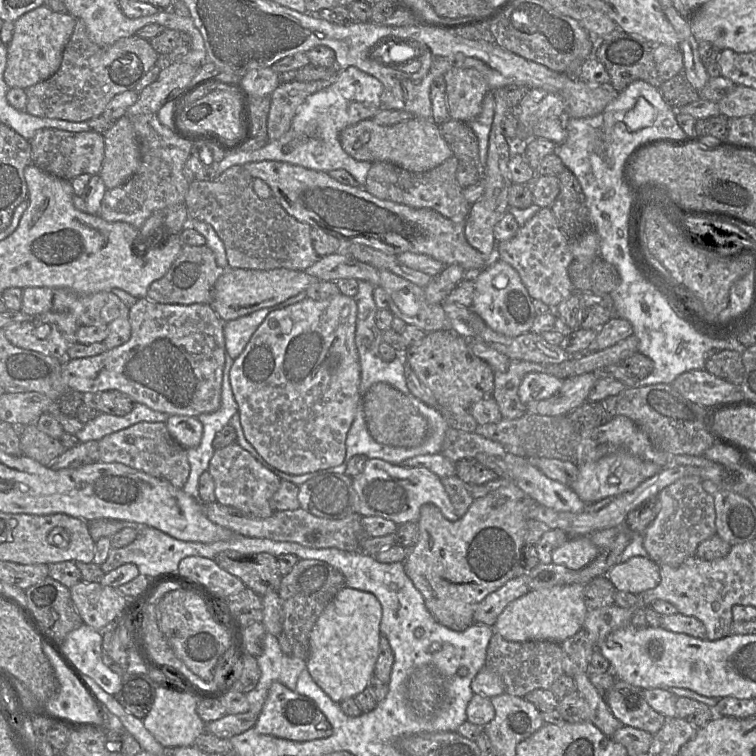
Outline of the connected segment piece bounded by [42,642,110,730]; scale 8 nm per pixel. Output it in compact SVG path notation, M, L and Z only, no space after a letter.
M42 642L42 649L56 674L56 693L44 704L51 713L48 718L67 721L73 727L91 725L105 729L110 719L104 708L49 645Z

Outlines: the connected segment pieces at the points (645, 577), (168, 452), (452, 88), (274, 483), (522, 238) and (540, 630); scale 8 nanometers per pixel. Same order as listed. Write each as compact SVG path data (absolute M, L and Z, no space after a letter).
M631 557L623 563L617 563L606 574L617 591L640 594L649 589L655 588L660 583L659 565L648 557Z
M139 422L104 436L98 441L99 461L122 463L153 477L165 479L182 489L190 472L187 449L170 435L164 422Z
M450 68L445 74L447 107L452 119L469 122L481 111L482 101L490 88L474 68Z
M237 442L216 449L207 470L214 481L216 501L234 507L256 518L268 518L274 510L270 506L273 494L278 490L281 479L262 466L248 451Z
M550 207L540 208L530 220L520 226L512 239L497 242L497 249L499 259L510 264L519 273L531 298L543 301L550 308L556 308L575 292L568 273L574 260L570 240L560 230Z
M569 584L530 590L503 610L493 626L494 632L511 642L551 641L562 643L583 628L588 612L583 599L585 586Z

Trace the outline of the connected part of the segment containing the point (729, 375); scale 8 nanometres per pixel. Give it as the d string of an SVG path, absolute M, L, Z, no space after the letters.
M731 349L720 350L710 355L705 369L716 377L740 386L744 374L742 354Z

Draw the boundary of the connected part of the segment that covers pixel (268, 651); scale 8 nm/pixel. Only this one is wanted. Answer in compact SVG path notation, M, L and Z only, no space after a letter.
M266 633L264 649L257 657L261 671L256 687L246 693L249 711L257 717L260 714L271 684L279 681L292 691L296 691L298 676L306 668L306 661L293 655L285 655L280 647L277 637Z

